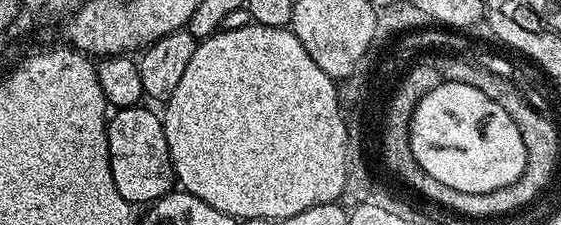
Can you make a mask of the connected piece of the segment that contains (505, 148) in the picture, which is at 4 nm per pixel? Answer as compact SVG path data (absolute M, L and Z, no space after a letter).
M441 82L417 102L408 141L418 166L450 190L486 194L518 182L528 171L528 147L514 118L481 90L462 82Z

